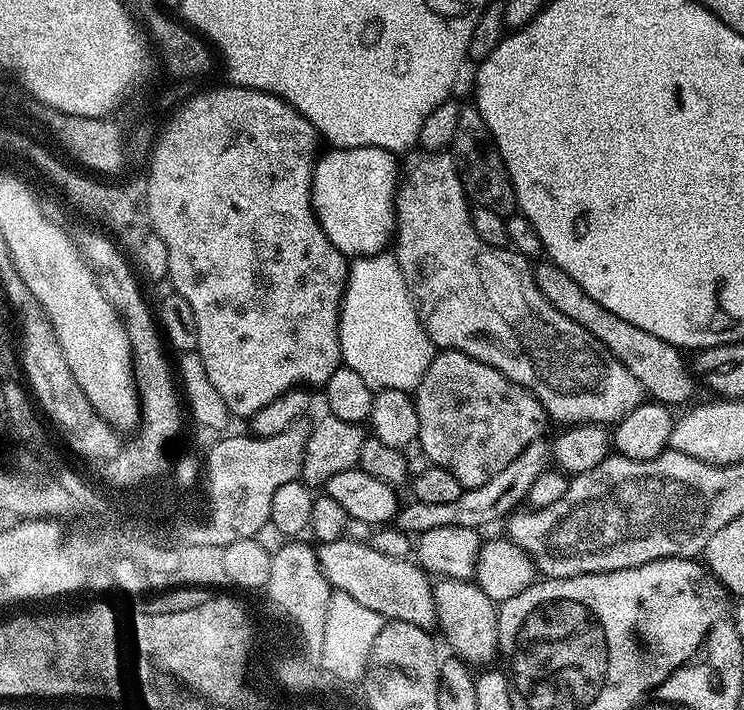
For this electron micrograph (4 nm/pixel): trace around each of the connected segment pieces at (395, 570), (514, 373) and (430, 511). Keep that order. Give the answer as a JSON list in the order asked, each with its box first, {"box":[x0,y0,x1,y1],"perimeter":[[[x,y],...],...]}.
[{"box":[316,538,436,630],"perimeter":[[[345,538],[323,542],[316,548],[324,577],[337,592],[345,592],[369,610],[376,611],[385,621],[401,620],[414,626],[432,630],[436,628],[436,607],[432,593],[433,581],[419,563],[408,558],[390,558],[390,554],[378,554],[371,543],[359,544]]]},{"box":[394,150,646,426],"perimeter":[[[444,150],[425,151],[419,155],[410,157],[405,164],[404,161],[402,164],[402,175],[398,180],[394,201],[396,205],[396,230],[394,233],[394,248],[396,244],[396,249],[394,249],[394,255],[402,270],[402,278],[406,278],[406,286],[410,290],[412,301],[416,304],[418,318],[437,349],[461,352],[478,362],[486,362],[490,366],[494,366],[494,370],[506,374],[506,378],[518,382],[518,386],[530,390],[530,394],[534,394],[534,398],[538,398],[538,402],[542,402],[545,413],[551,419],[553,416],[554,419],[561,420],[561,425],[564,426],[573,424],[612,426],[623,416],[630,414],[630,410],[645,403],[646,393],[638,382],[638,378],[634,378],[634,374],[630,374],[630,370],[626,370],[626,366],[622,366],[622,362],[618,362],[618,358],[614,358],[614,354],[610,354],[610,350],[606,350],[590,333],[582,330],[582,326],[578,326],[578,322],[570,322],[570,318],[566,318],[566,314],[558,314],[558,310],[554,310],[554,306],[550,306],[550,302],[546,302],[546,298],[542,298],[542,290],[538,290],[536,285],[536,273],[529,257],[521,256],[515,250],[490,246],[486,242],[482,242],[482,238],[478,238],[478,234],[474,234],[470,201],[464,195],[464,187],[460,181],[460,170],[456,167],[455,159]]]},{"box":[394,438,549,534],"perimeter":[[[541,438],[530,442],[530,446],[526,446],[526,450],[522,454],[518,454],[518,458],[514,458],[514,462],[502,466],[502,470],[498,470],[498,474],[494,474],[494,478],[490,478],[490,482],[482,482],[482,486],[477,488],[466,488],[455,502],[439,504],[405,503],[394,521],[395,527],[399,531],[409,534],[429,532],[435,528],[445,528],[446,526],[462,526],[463,528],[484,530],[487,524],[492,524],[495,520],[500,519],[500,521],[503,521],[525,503],[530,486],[534,486],[534,482],[538,482],[538,474],[545,472],[549,464],[549,441]]]}]

